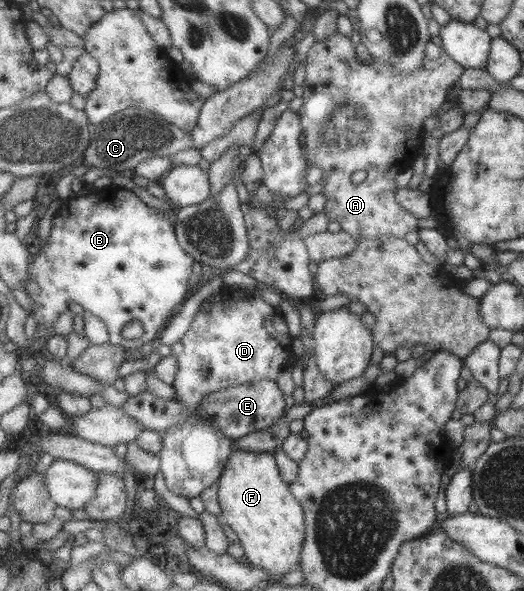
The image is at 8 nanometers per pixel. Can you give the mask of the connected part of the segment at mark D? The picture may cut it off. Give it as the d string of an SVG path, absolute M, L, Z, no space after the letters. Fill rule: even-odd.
M256 284L255 287L237 287L237 286L226 286L222 285L218 293L211 295L206 300L204 300L199 306L199 311L197 312L195 318L192 321L191 328L183 335L183 337L176 341L170 346L165 352L173 354L179 362L180 370L178 371L176 380L173 382L174 388L176 389L175 400L181 402L183 406L187 406L190 409L191 406L198 410L205 398L208 398L213 392L222 390L232 386L240 386L242 384L249 384L250 382L255 382L258 380L264 380L268 378L270 380L278 380L278 374L280 370L284 370L290 364L290 354L292 354L292 334L290 334L290 328L288 328L288 320L284 318L279 307L274 307L272 304L268 304L258 290ZM203 368L207 368L209 371L208 376L202 375Z

